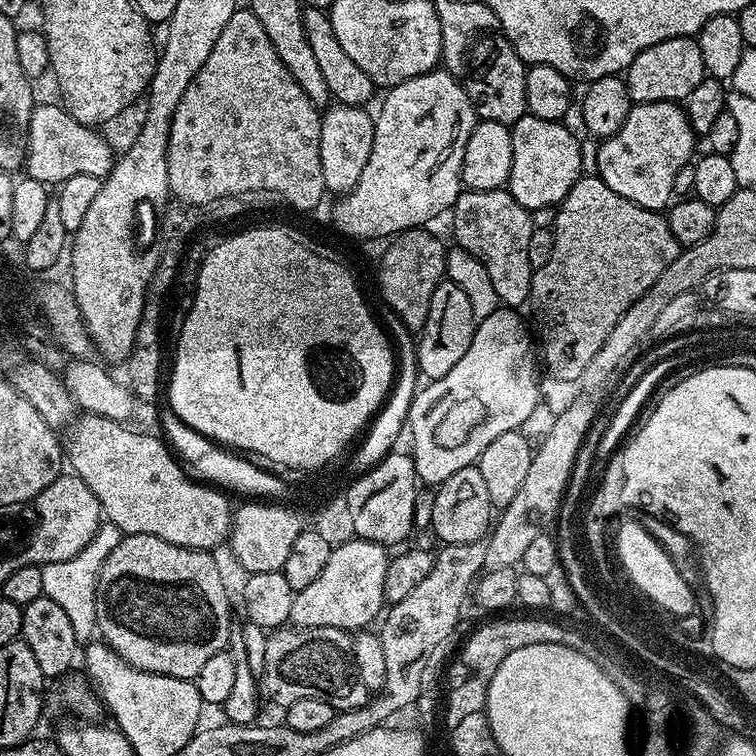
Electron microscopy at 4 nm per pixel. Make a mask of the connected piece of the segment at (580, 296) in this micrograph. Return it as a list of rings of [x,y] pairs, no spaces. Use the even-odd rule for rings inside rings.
[[[581,175],[566,194],[566,198],[560,201],[555,212],[556,225],[552,228],[552,253],[549,254],[548,261],[541,268],[539,265],[532,273],[530,309],[532,308],[533,314],[536,315],[536,328],[540,331],[538,348],[540,352],[544,351],[544,358],[542,354],[543,367],[548,367],[549,374],[556,380],[579,381],[583,377],[586,366],[590,366],[590,358],[594,358],[594,354],[598,354],[598,350],[602,350],[602,342],[606,342],[606,337],[610,334],[610,330],[614,330],[618,318],[622,318],[622,314],[626,314],[626,310],[630,310],[630,306],[634,306],[634,302],[638,302],[638,298],[642,298],[642,294],[646,294],[646,290],[650,290],[650,286],[654,286],[654,282],[658,282],[658,274],[662,274],[662,270],[666,270],[666,266],[670,266],[670,262],[674,262],[674,258],[678,258],[682,249],[674,238],[674,234],[670,234],[668,218],[663,211],[655,208],[643,208],[630,202],[630,198],[622,198],[622,194],[614,194],[614,190],[610,190],[610,186],[606,186],[606,182],[602,182],[597,175]]]

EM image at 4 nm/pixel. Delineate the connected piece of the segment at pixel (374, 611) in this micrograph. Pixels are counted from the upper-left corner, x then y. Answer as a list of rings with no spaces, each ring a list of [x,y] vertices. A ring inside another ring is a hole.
[[[351,538],[345,544],[337,543],[332,549],[326,567],[306,590],[295,593],[290,606],[290,621],[298,628],[330,626],[345,630],[364,630],[385,607],[384,583],[390,552],[383,544]]]

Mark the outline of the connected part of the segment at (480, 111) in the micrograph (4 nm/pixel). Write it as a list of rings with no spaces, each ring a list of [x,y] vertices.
[[[495,34],[477,39],[470,49],[466,87],[468,97],[480,120],[502,122],[506,125],[518,123],[527,113],[526,74],[528,68],[524,60],[514,50],[514,46],[503,34]]]

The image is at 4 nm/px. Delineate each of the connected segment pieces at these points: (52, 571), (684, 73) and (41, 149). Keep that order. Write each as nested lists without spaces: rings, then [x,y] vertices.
[[[103,521],[93,538],[74,556],[63,562],[52,562],[41,565],[42,588],[44,596],[50,598],[52,602],[57,602],[58,606],[66,612],[73,626],[74,638],[78,644],[89,643],[96,634],[96,596],[98,574],[109,557],[110,551],[118,546],[118,542],[123,536],[120,528],[113,523]]]
[[[690,36],[670,38],[642,50],[642,54],[638,54],[638,58],[634,58],[632,65],[626,69],[628,97],[633,104],[663,100],[683,102],[686,94],[690,94],[690,90],[694,90],[694,86],[698,86],[698,82],[705,78],[700,41]]]
[[[37,103],[28,123],[28,138],[24,168],[30,178],[49,186],[59,186],[74,174],[94,174],[105,177],[112,170],[114,153],[103,135],[95,127],[78,122],[59,103]]]

